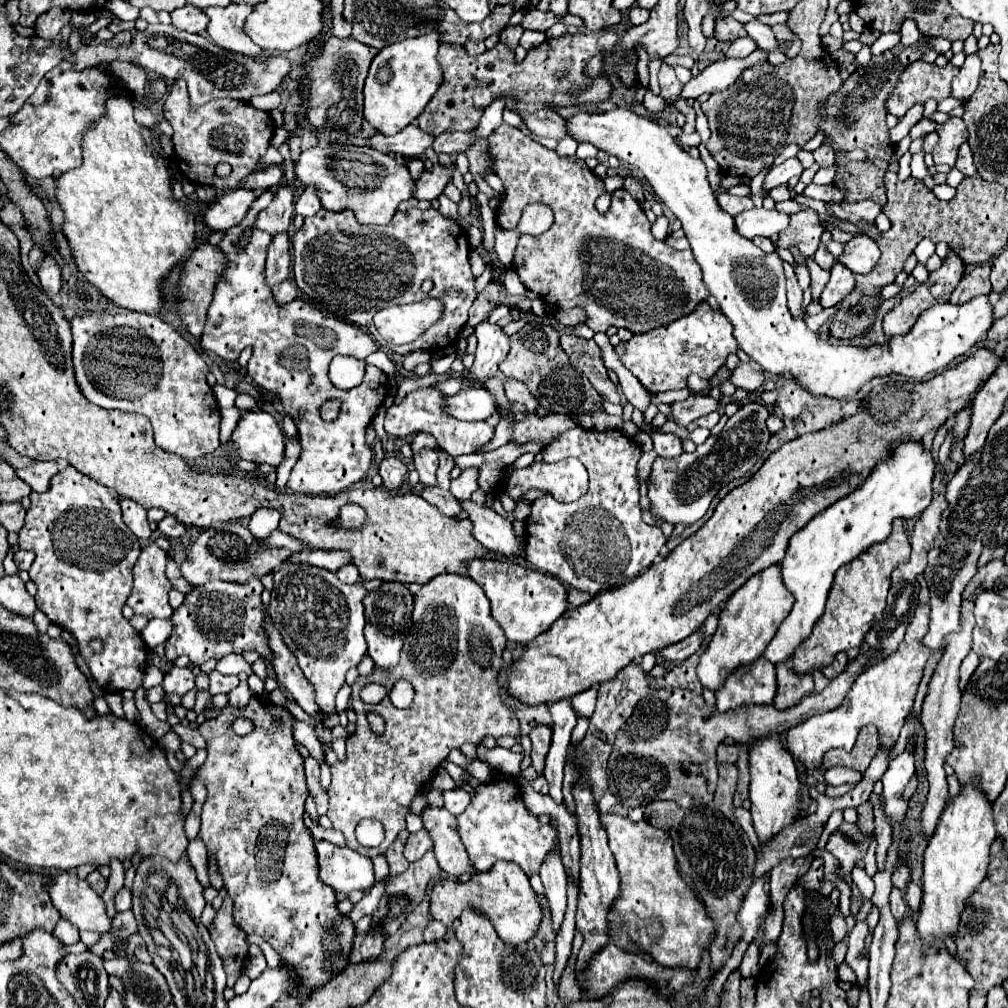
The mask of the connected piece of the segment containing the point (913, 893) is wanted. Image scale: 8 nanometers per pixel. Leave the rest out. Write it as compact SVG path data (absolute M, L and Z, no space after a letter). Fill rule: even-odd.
M908 883L906 891L904 891L904 899L912 911L918 911L920 903L922 903L922 889L916 883Z

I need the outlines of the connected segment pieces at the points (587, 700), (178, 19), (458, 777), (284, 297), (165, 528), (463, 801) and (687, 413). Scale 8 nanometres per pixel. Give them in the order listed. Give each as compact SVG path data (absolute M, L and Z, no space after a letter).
M590 687L590 689L574 695L570 701L572 701L572 709L576 711L578 717L590 717L594 713L594 705L596 705L596 687Z
M184 5L176 11L170 13L172 17L172 25L180 31L188 31L188 33L204 33L206 25L208 25L208 17L198 9L198 7L192 7L192 5Z
M444 761L442 763L442 767L446 769L446 773L456 781L456 783L464 783L464 777L468 775L462 767L458 767L458 765L454 765L454 763L450 763L450 761Z
M286 279L280 285L272 287L272 291L274 291L274 299L278 303L290 303L292 299L296 299L296 283L290 281L290 279Z
M166 515L158 523L158 533L166 539L174 539L174 537L182 537L186 533L186 527L182 523L178 523L176 519L172 519L172 515Z
M444 791L444 809L448 809L452 815L460 815L464 807L468 807L470 795L466 791Z
M692 395L686 401L674 403L672 405L672 419L678 425L688 427L692 421L696 421L698 417L704 417L708 413L714 413L720 409L720 399L714 397L704 397L704 395Z

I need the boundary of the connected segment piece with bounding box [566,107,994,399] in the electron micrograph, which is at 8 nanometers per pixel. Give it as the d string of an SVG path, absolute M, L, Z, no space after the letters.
M616 107L606 113L576 113L570 119L566 119L566 133L576 139L578 143L592 143L600 151L608 155L616 155L626 165L638 169L652 185L654 193L660 197L660 201L680 219L682 229L690 241L694 259L702 267L704 283L710 289L710 293L716 297L722 313L730 319L734 325L734 337L764 371L774 375L786 375L790 373L800 387L804 387L814 397L830 397L830 399L852 399L870 379L874 377L886 377L886 375L902 375L906 379L922 381L928 379L932 373L944 371L948 363L952 363L956 357L962 357L966 351L974 347L974 343L982 341L988 329L992 327L992 305L988 303L988 297L976 297L962 305L952 303L936 303L928 311L924 311L918 319L918 323L912 327L906 335L892 337L886 345L872 345L872 347L856 347L850 343L834 343L822 335L812 333L804 321L794 321L788 305L786 305L786 279L782 269L782 259L778 253L764 253L758 249L750 239L744 239L742 235L736 235L736 229L732 227L732 217L724 211L720 211L720 205L716 203L716 193L712 191L708 179L706 179L706 165L702 159L692 159L676 141L674 137L660 127L658 123L640 117L628 109Z

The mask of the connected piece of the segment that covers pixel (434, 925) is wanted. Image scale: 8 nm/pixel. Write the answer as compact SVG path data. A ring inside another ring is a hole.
M432 919L432 921L428 923L428 927L424 929L424 939L426 939L428 943L432 943L432 941L442 939L444 933L446 933L446 925L440 923L440 921L436 921L436 919Z

